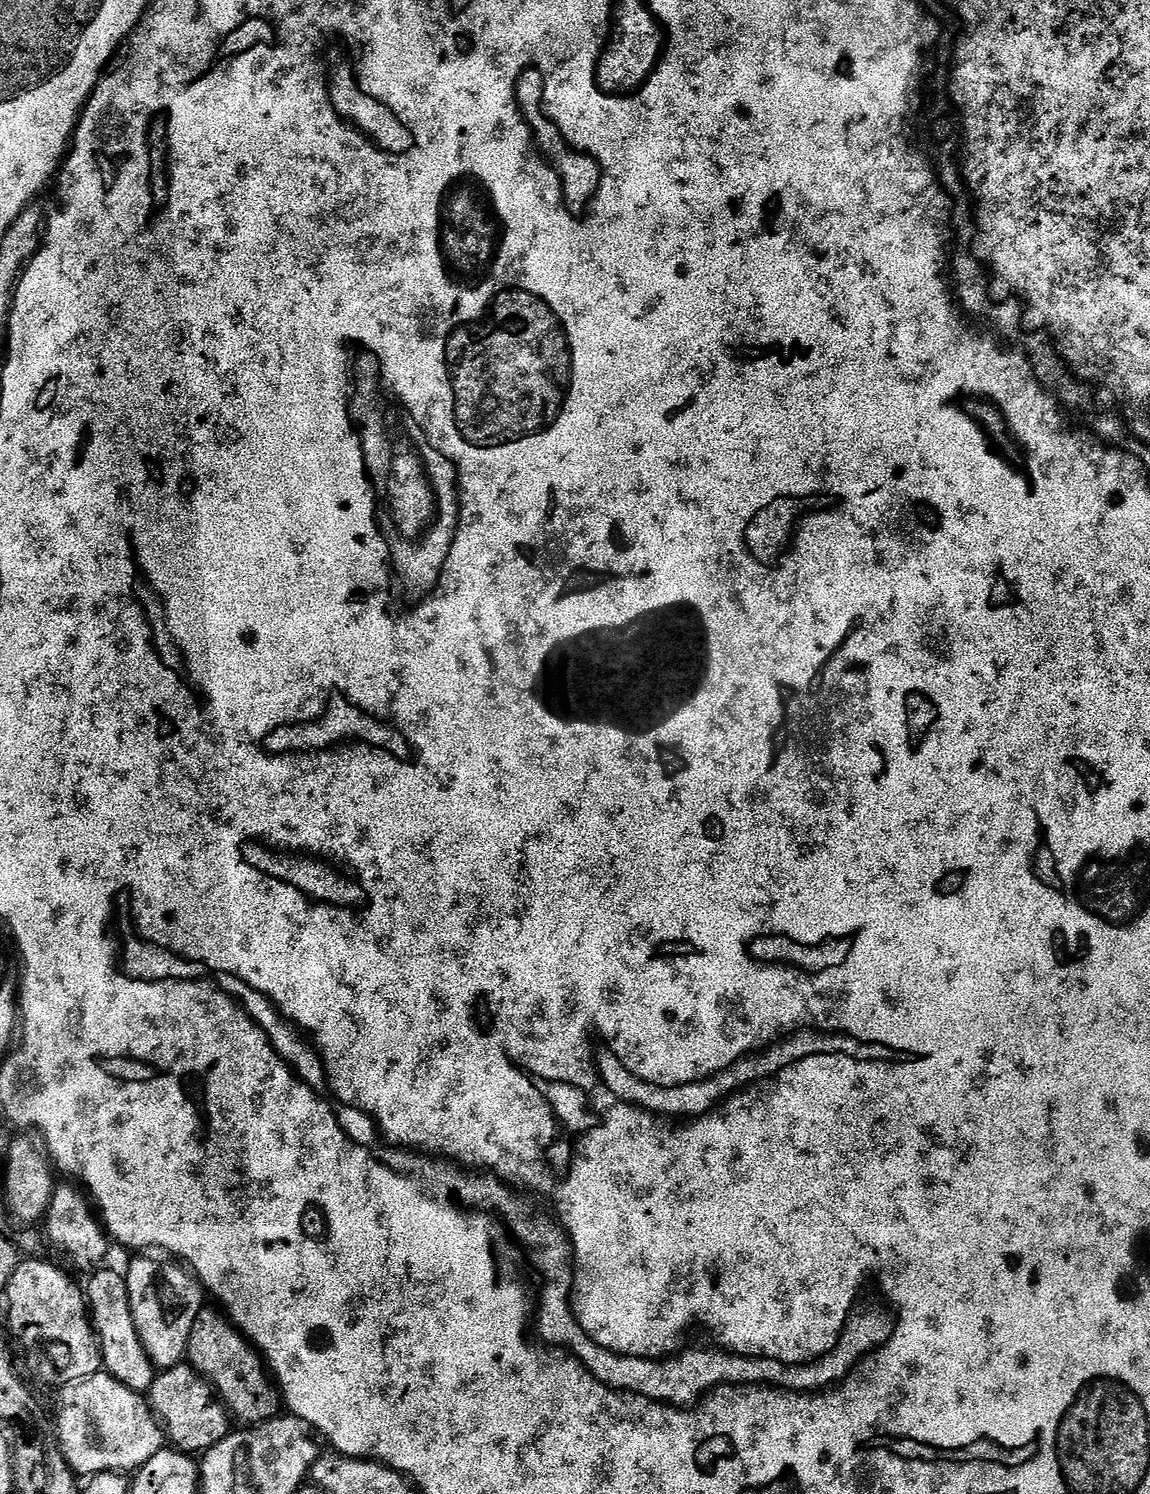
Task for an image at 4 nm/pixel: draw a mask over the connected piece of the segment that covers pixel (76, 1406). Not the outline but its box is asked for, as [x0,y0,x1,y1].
[54,1370,166,1478]

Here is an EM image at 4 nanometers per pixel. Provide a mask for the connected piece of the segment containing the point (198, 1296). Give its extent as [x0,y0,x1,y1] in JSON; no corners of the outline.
[126,1262,206,1370]

